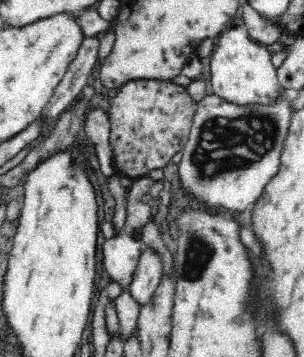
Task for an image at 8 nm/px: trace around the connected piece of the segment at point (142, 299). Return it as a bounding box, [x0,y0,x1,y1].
[129,246,162,308]

